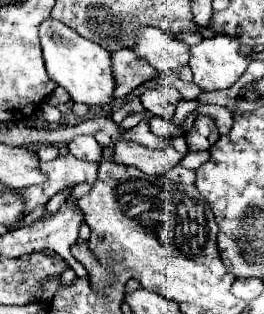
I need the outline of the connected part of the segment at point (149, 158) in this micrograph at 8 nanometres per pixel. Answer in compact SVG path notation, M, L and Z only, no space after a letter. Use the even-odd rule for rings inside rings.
M116 141L114 143L114 161L138 167L146 175L160 175L170 171L180 163L182 155L174 149L146 149L134 141Z

